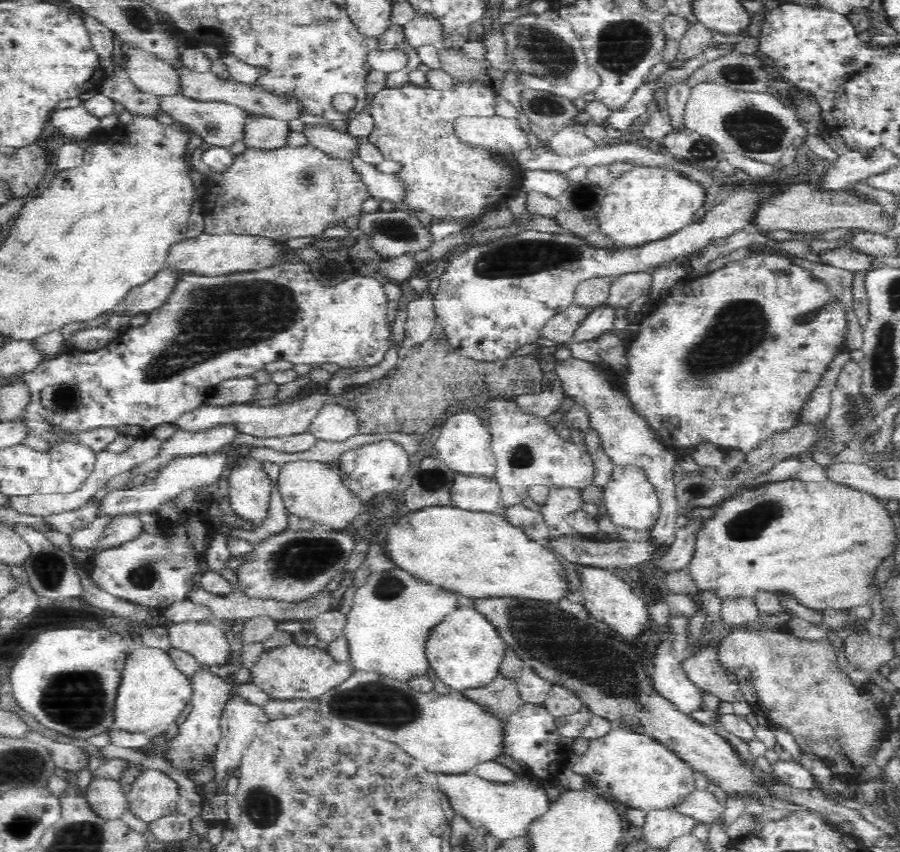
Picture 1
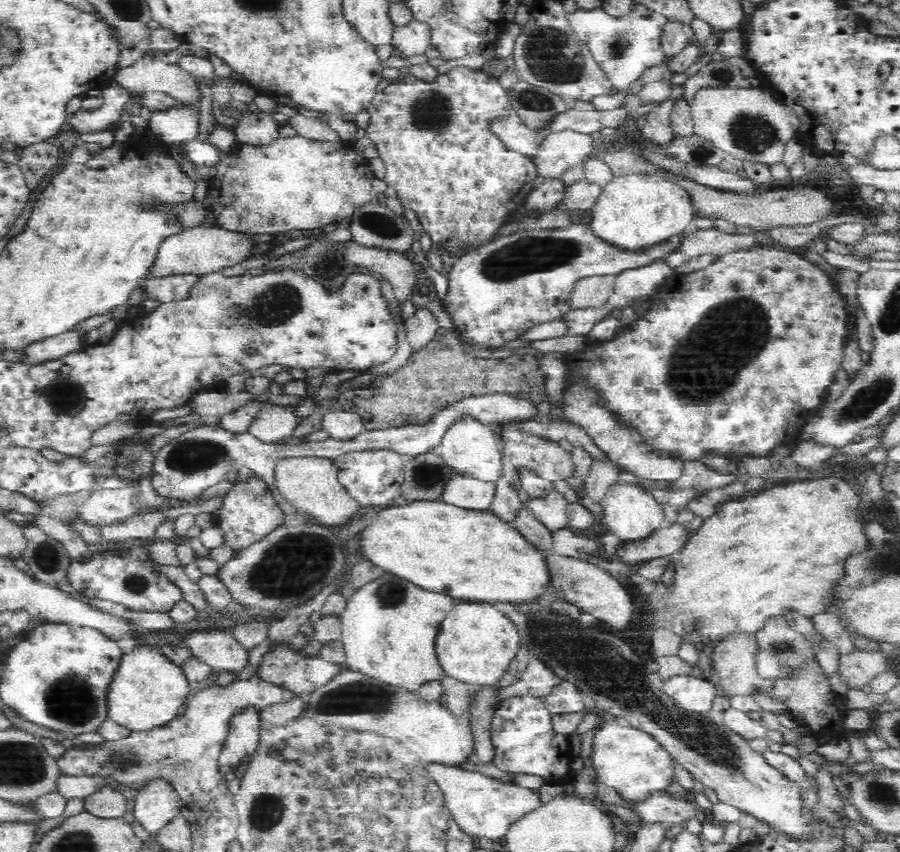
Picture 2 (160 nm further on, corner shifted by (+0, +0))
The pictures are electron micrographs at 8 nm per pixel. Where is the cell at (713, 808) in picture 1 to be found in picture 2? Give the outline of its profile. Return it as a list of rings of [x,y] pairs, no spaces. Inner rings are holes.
[[[656,795],[644,804],[636,803],[635,810],[644,822],[666,822],[666,825],[685,824],[692,818],[703,818],[705,813],[700,809],[692,796],[674,798],[669,795]]]

